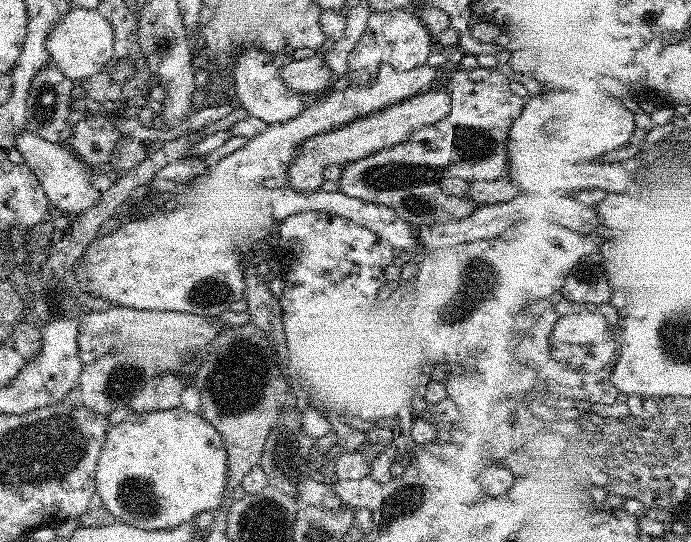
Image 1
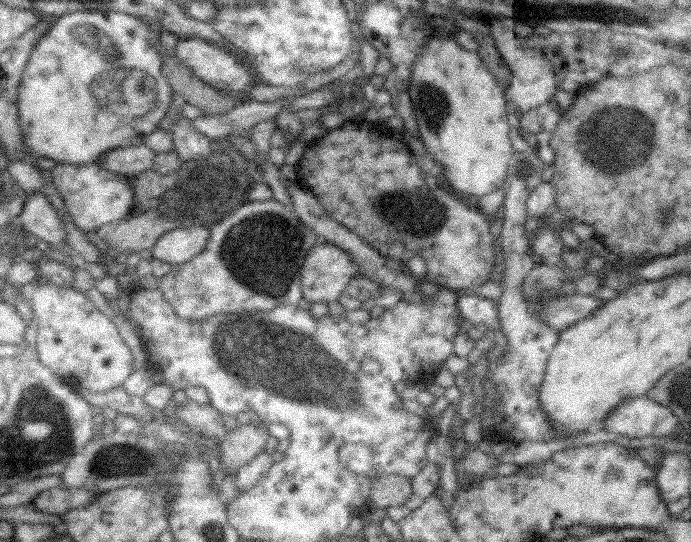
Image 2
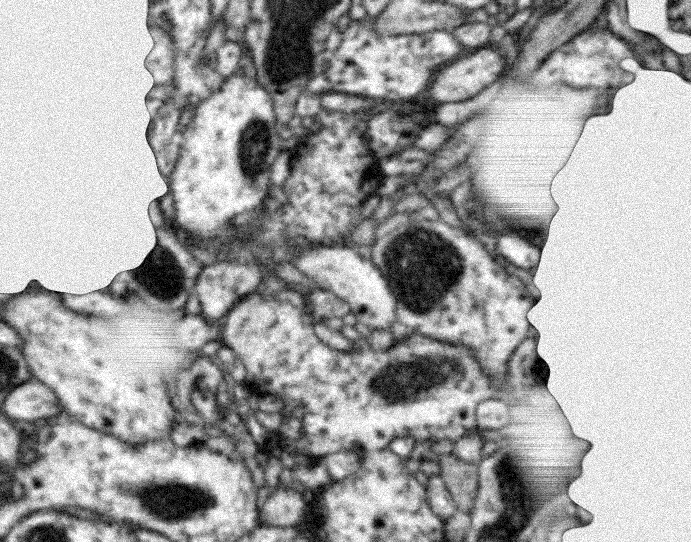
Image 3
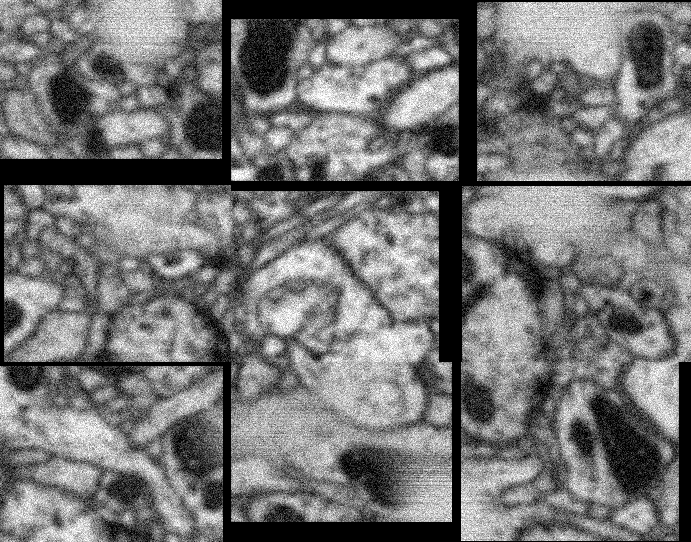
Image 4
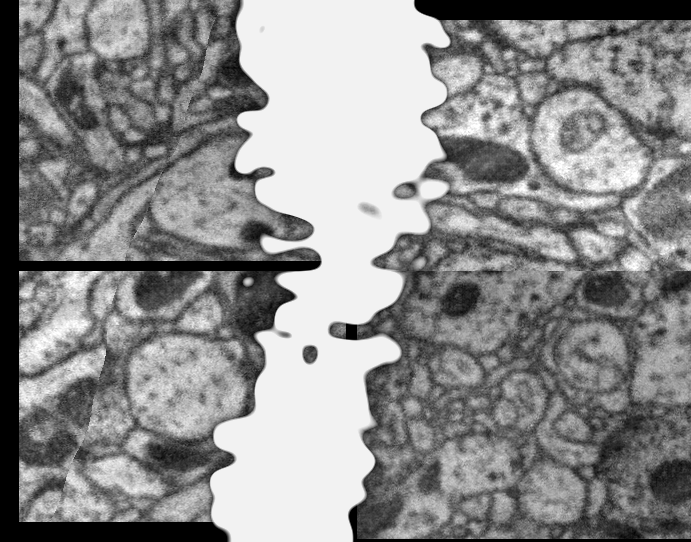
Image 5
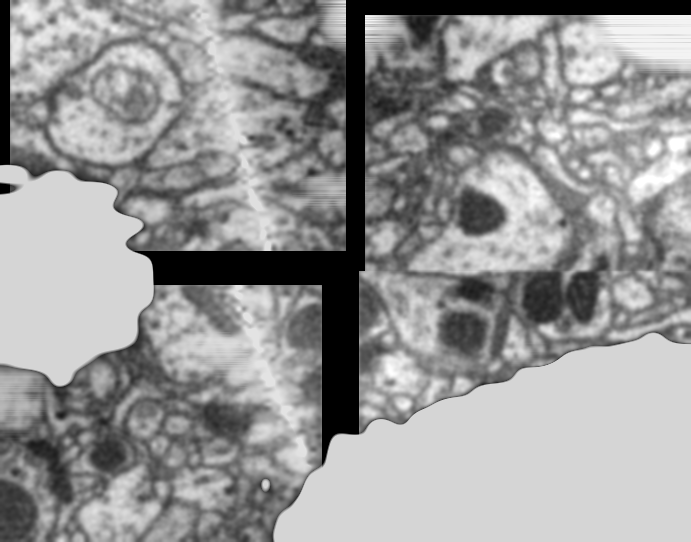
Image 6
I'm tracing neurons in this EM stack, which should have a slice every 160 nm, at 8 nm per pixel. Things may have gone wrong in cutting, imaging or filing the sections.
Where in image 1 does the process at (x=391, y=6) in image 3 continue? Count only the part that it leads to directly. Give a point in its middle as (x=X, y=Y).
(x=308, y=75)

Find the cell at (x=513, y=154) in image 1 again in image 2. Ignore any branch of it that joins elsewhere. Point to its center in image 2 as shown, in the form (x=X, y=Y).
(x=94, y=84)

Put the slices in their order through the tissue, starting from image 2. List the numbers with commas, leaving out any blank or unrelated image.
2, 3, 4, 6, 5, 1

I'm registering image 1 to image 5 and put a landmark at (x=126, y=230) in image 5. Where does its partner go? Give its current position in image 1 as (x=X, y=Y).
(x=108, y=257)

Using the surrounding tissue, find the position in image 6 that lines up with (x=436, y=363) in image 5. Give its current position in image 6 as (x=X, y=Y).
(x=248, y=387)

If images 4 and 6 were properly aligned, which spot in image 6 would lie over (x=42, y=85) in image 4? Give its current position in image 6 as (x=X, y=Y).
(x=171, y=476)

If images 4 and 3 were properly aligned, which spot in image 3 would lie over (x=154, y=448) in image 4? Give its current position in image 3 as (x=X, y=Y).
(x=373, y=264)

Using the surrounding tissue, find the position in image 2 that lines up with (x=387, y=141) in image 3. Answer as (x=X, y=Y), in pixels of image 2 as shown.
(x=305, y=126)

